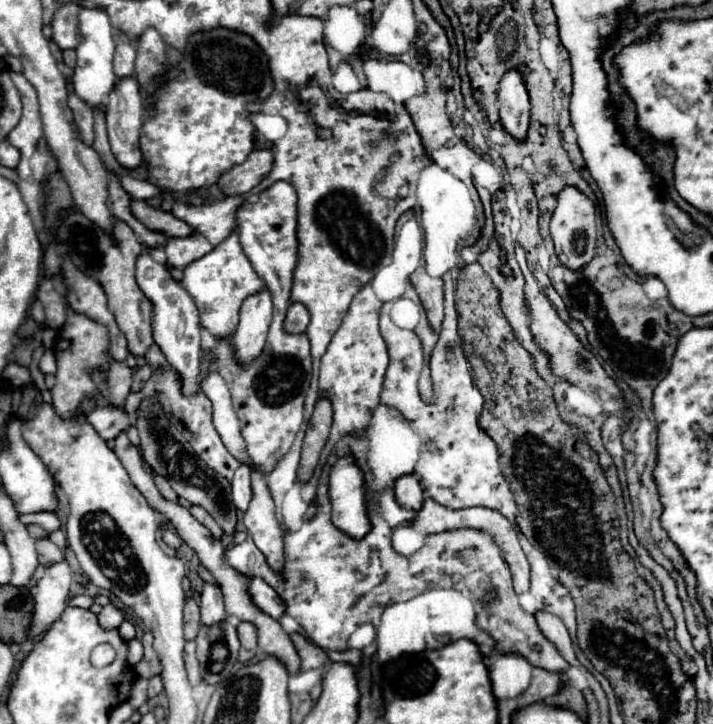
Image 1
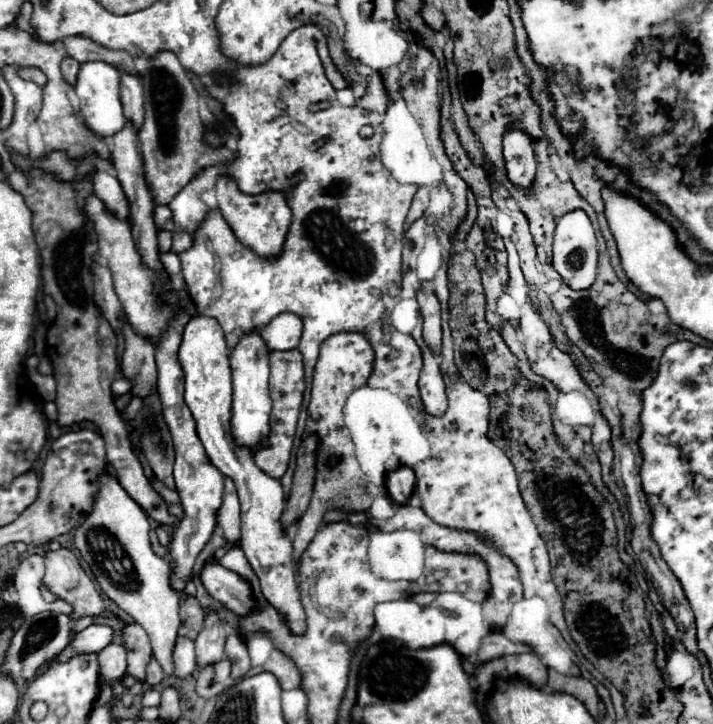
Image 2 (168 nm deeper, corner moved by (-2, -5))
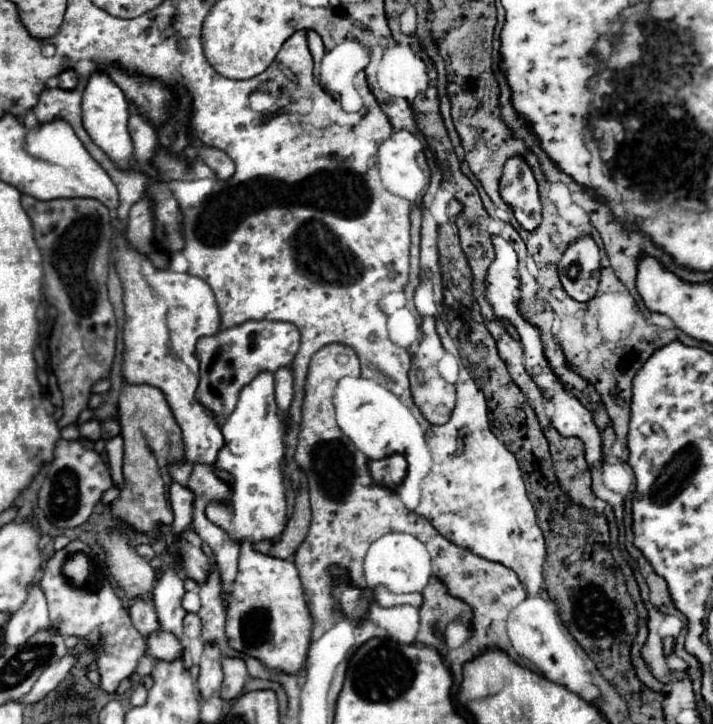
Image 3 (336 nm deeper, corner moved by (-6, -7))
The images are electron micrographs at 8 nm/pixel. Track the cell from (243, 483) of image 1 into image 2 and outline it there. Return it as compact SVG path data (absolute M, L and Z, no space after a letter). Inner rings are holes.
M226 477L224 479L224 493L222 493L222 505L216 511L216 527L222 529L224 539L236 547L240 541L240 503L236 499L236 487Z

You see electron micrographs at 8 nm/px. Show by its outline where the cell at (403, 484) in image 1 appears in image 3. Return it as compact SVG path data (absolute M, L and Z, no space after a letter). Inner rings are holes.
M390 455L380 461L370 461L368 469L370 469L372 479L378 485L384 485L394 491L396 485L400 485L404 481L406 471L408 471L408 463L402 455Z

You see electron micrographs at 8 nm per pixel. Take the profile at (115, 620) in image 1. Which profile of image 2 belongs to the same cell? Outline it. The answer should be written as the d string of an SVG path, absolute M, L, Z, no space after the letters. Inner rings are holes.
M90 625L84 631L80 631L68 645L66 649L56 657L56 661L66 663L74 659L76 655L84 653L98 653L112 641L112 629L108 625Z

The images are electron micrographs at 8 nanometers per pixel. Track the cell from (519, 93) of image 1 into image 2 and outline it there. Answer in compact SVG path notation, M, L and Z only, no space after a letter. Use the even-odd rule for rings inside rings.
M506 131L504 161L512 185L528 193L534 183L536 159L532 151L532 141L528 139L528 135L524 135L524 131Z

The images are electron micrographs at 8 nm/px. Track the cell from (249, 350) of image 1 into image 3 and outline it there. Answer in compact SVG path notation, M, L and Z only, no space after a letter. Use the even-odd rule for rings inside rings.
M260 371L240 391L234 411L222 425L222 435L226 443L218 453L216 467L228 471L234 477L232 507L210 503L206 507L206 517L218 527L226 529L236 541L278 541L286 527L286 497L282 485L284 475L280 471L280 463L284 459L284 429L276 415L272 373Z

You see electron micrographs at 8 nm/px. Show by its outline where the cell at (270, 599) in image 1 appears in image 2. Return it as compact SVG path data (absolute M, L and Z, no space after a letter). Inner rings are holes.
M206 561L200 571L200 581L212 599L220 601L224 607L234 611L236 615L246 615L252 611L254 601L250 593L250 585L244 583L238 575L224 569L218 561Z

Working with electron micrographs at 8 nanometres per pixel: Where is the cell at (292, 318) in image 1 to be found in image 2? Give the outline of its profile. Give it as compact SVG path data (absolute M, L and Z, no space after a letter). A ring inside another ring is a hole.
M280 313L258 333L264 339L268 351L290 351L300 343L302 321L294 313Z

